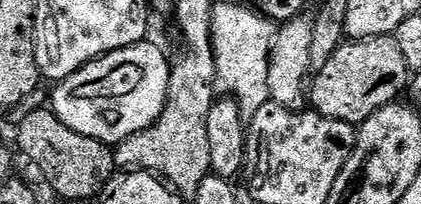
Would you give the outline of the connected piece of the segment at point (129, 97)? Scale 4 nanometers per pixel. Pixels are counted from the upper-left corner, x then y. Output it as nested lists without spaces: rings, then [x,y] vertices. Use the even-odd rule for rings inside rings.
[[[142,40],[133,46],[127,46],[118,51],[112,51],[93,59],[87,65],[83,65],[71,77],[60,80],[53,91],[53,103],[51,109],[75,133],[83,133],[83,137],[98,139],[100,143],[116,145],[127,137],[147,129],[157,120],[159,113],[163,113],[167,101],[167,89],[170,85],[171,61],[163,53],[162,49],[149,43],[150,40]]]

